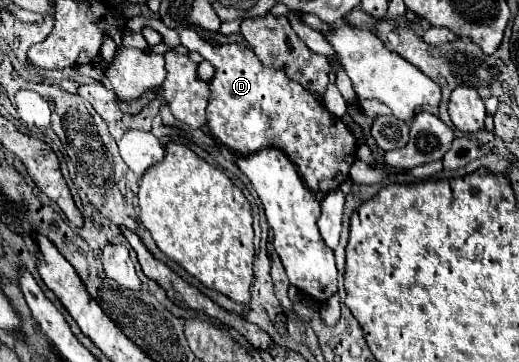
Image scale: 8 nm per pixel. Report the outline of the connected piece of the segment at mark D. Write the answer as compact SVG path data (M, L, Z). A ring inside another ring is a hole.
M178 29L180 43L188 51L200 53L206 61L210 61L216 69L212 81L208 83L210 101L206 107L206 123L210 133L222 141L226 147L236 151L238 155L252 155L264 147L276 147L288 155L288 159L296 165L302 175L306 187L310 191L330 193L340 189L340 185L350 177L350 167L356 161L356 137L348 129L341 118L334 117L324 103L320 103L310 91L306 91L300 83L286 77L286 73L276 71L272 67L264 67L258 57L254 57L252 49L246 45L230 43L230 45L210 45L192 29Z

